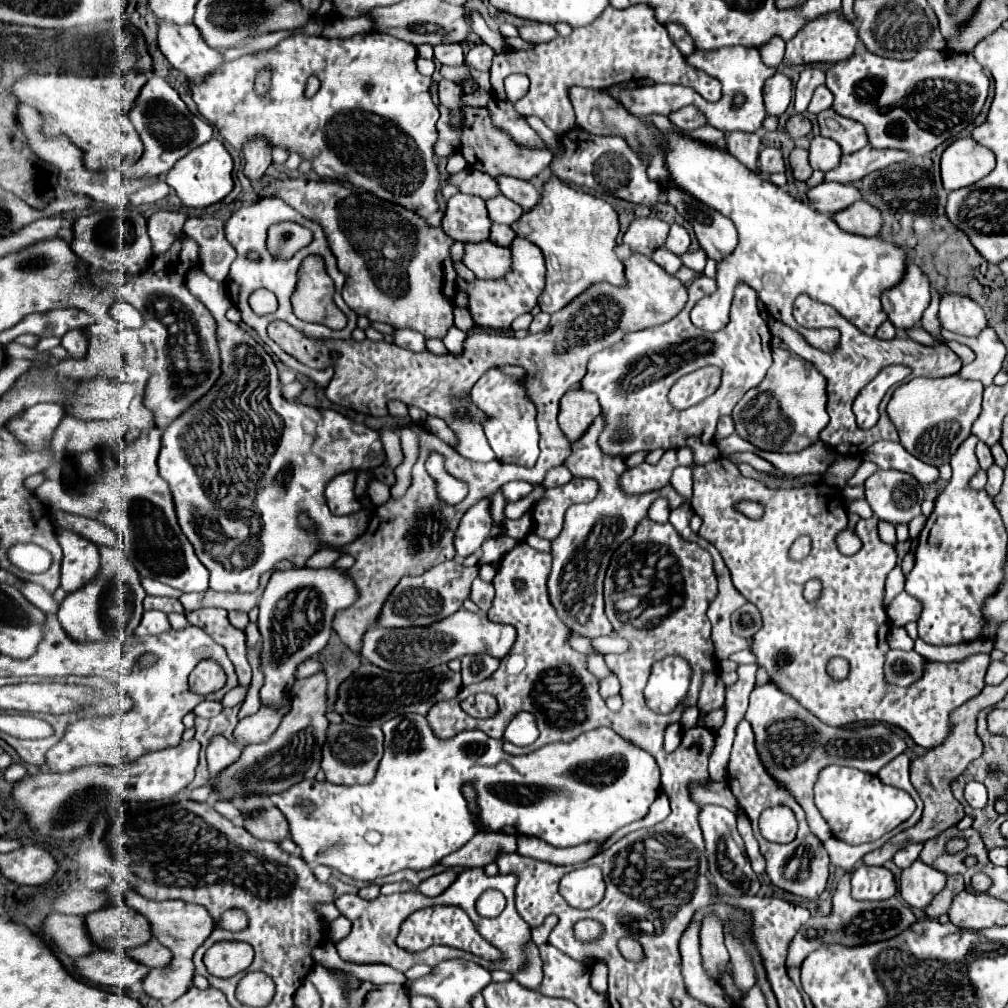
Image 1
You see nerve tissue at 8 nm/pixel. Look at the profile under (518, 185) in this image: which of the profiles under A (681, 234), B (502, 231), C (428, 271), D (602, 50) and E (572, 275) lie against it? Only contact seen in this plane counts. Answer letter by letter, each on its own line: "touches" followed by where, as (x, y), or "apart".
A: apart
B: apart
C: apart
D: apart
E: touches (538, 202)

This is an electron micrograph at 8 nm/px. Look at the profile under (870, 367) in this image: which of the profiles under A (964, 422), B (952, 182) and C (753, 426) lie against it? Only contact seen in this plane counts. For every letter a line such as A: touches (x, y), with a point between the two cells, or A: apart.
A: touches (889, 417)
B: apart
C: touches (825, 385)

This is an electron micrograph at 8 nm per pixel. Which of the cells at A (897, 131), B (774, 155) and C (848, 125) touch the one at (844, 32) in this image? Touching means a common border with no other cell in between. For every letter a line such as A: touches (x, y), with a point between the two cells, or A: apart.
A: touches (841, 60)
B: apart
C: apart

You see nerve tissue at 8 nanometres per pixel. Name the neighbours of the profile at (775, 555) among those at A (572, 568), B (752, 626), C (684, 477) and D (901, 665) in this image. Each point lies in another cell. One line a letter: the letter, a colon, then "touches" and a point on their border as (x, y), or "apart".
A: touches (637, 493)
B: touches (762, 618)
C: touches (692, 478)
D: touches (884, 671)

